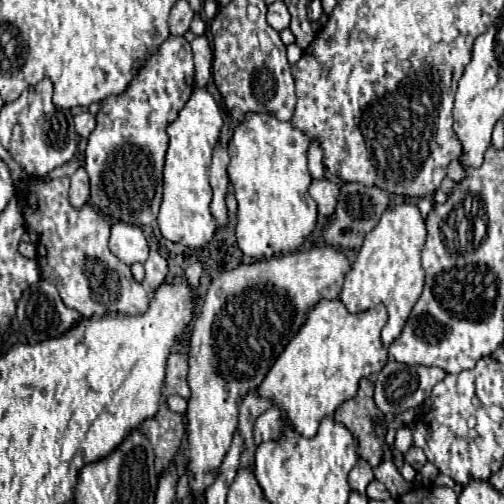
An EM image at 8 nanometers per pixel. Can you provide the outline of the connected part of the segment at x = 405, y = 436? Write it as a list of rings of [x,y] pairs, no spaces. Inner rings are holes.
[[[403,427],[397,431],[395,435],[395,449],[399,449],[401,453],[407,453],[409,447],[413,445],[413,433],[409,427]]]

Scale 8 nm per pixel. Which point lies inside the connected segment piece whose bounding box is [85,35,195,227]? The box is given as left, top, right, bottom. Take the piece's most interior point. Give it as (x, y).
(124, 157)

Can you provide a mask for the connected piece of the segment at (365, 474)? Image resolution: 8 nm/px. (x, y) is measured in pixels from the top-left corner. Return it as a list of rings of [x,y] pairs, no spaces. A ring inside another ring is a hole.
[[[359,459],[355,467],[349,473],[349,485],[353,491],[359,491],[361,495],[365,493],[365,487],[373,481],[373,469],[365,459]]]

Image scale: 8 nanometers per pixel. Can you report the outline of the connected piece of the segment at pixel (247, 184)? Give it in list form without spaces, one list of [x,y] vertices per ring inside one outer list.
[[[247,113],[245,121],[239,123],[233,131],[233,137],[229,141],[229,181],[233,183],[235,199],[239,203],[237,211],[237,243],[239,249],[253,259],[269,259],[273,255],[295,251],[305,237],[315,229],[317,223],[317,205],[309,195],[309,183],[311,175],[307,169],[307,157],[297,155],[291,161],[283,165],[283,153],[307,153],[309,139],[303,131],[295,129],[289,121],[279,121],[273,115],[267,113]]]

